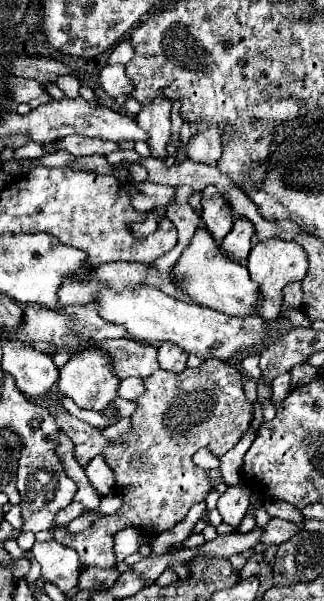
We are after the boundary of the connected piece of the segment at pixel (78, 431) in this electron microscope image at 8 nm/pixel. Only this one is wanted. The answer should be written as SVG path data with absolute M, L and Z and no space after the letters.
M205 360L199 368L185 368L179 374L157 370L153 376L145 378L145 388L143 396L135 400L137 410L131 416L133 430L115 442L105 440L99 428L67 412L55 418L57 426L73 440L75 456L81 466L97 454L105 456L125 500L117 514L97 520L83 532L71 534L65 526L53 528L55 540L73 548L83 566L113 568L113 534L121 528L133 526L143 532L161 534L181 522L189 508L205 500L213 490L209 470L197 466L193 454L199 448L207 448L217 458L223 458L239 442L253 418L253 404L245 396L239 370L221 360Z

